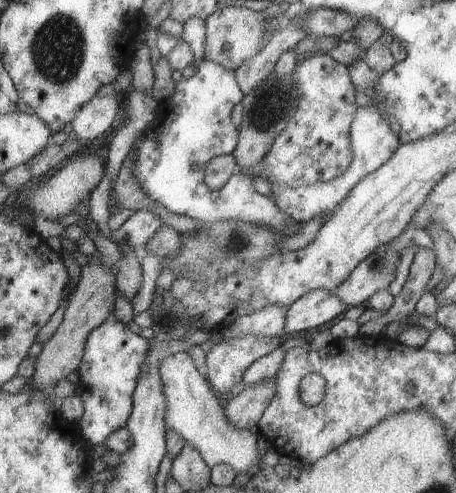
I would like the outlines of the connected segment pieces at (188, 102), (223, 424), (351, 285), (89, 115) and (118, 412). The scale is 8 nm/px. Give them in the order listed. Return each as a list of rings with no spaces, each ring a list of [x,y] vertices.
[[[201,60],[191,78],[181,77],[174,84],[173,94],[158,103],[153,120],[137,134],[133,176],[153,202],[173,214],[203,222],[242,220],[255,226],[267,226],[282,236],[293,236],[300,230],[301,223],[279,210],[269,197],[255,192],[249,176],[236,171],[219,190],[211,190],[205,184],[205,164],[216,156],[232,153],[237,144],[237,129],[229,116],[242,98],[234,71]]]
[[[177,351],[159,362],[159,378],[165,396],[165,430],[177,432],[186,444],[197,449],[205,464],[215,466],[228,464],[235,474],[246,473],[253,476],[261,470],[261,454],[257,454],[258,433],[237,430],[231,426],[223,414],[223,406],[206,377],[199,374],[193,360],[186,351]]]
[[[382,245],[365,257],[347,276],[345,282],[332,292],[345,306],[366,305],[369,296],[377,290],[389,288],[395,277],[400,255],[397,251]]]
[[[112,95],[91,97],[73,117],[71,128],[83,141],[101,136],[113,122],[120,104],[120,98]]]
[[[113,313],[101,326],[89,332],[85,352],[76,368],[79,379],[75,390],[83,404],[83,413],[77,424],[89,446],[101,446],[113,430],[126,426],[133,404],[133,390],[141,376],[147,350],[147,339],[139,336],[132,326],[116,320]]]

